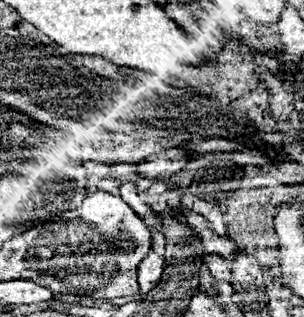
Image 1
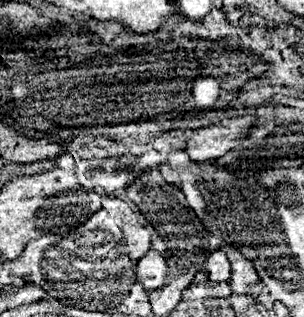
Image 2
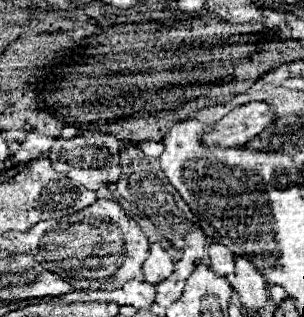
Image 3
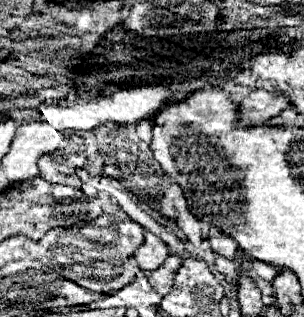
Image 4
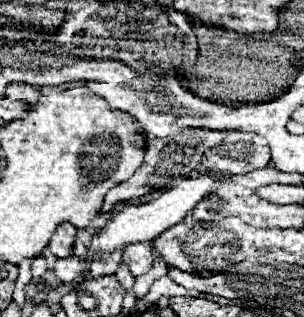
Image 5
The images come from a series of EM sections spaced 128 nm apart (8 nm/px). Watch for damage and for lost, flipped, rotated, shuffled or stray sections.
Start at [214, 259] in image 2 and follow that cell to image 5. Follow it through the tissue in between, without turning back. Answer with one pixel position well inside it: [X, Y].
[61, 246]

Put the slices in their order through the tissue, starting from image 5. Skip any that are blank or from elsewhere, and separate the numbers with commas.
5, 4, 3, 2, 1

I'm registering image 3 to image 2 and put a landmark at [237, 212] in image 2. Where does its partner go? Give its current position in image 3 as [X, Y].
[236, 211]

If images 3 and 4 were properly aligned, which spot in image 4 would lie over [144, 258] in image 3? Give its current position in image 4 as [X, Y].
[140, 249]

